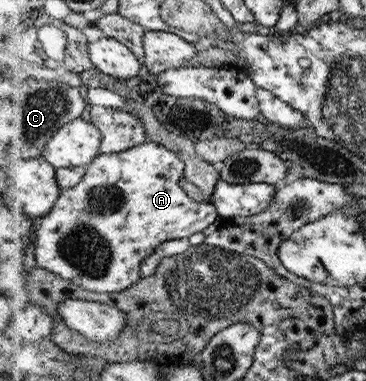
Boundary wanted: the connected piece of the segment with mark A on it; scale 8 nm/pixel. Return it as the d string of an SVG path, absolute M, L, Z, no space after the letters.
M150 140L124 152L102 152L88 166L84 181L74 188L64 189L52 212L38 220L34 265L74 280L76 284L94 292L124 292L139 283L144 277L142 263L152 256L161 244L190 238L198 232L204 233L222 218L214 203L194 200L183 187L187 164L179 152Z

